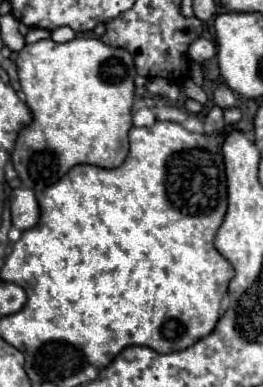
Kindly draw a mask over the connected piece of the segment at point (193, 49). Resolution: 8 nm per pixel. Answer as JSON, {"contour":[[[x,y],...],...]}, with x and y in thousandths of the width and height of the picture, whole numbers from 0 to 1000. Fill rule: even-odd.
{"contour":[[[749,98],[726,119],[719,119],[719,145],[741,155],[741,160],[787,160],[802,150],[817,150],[825,140],[825,124],[802,103],[787,98]]]}

